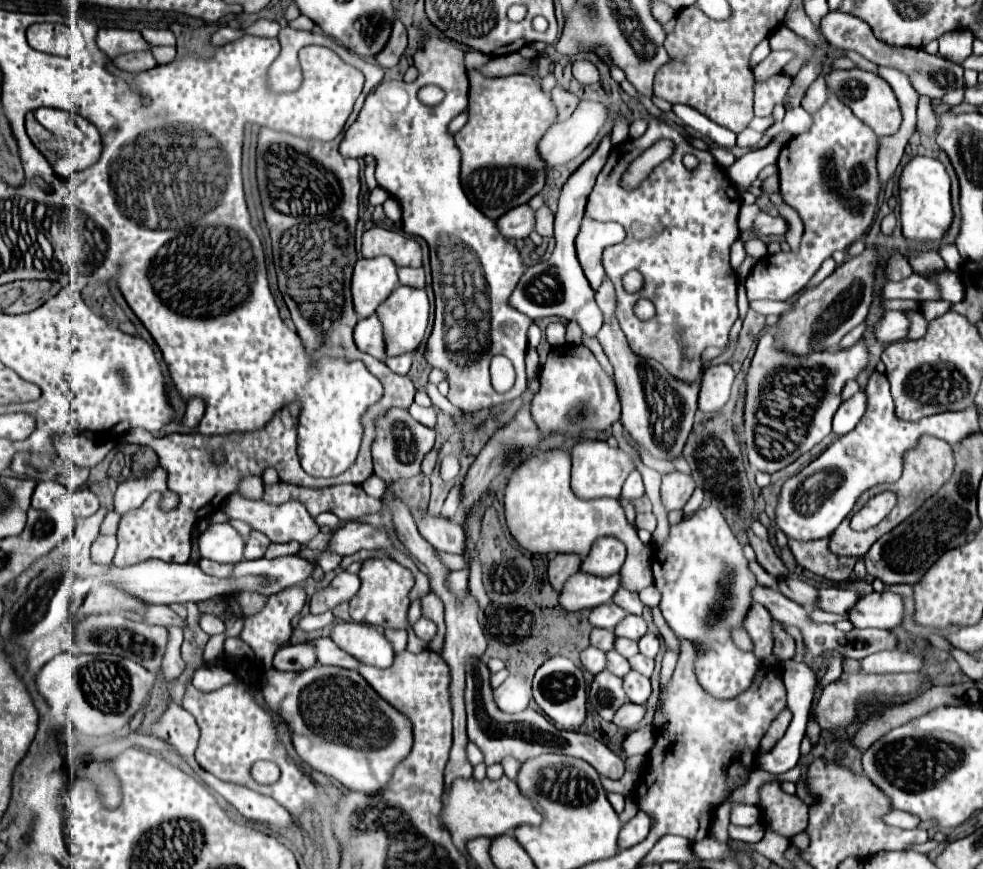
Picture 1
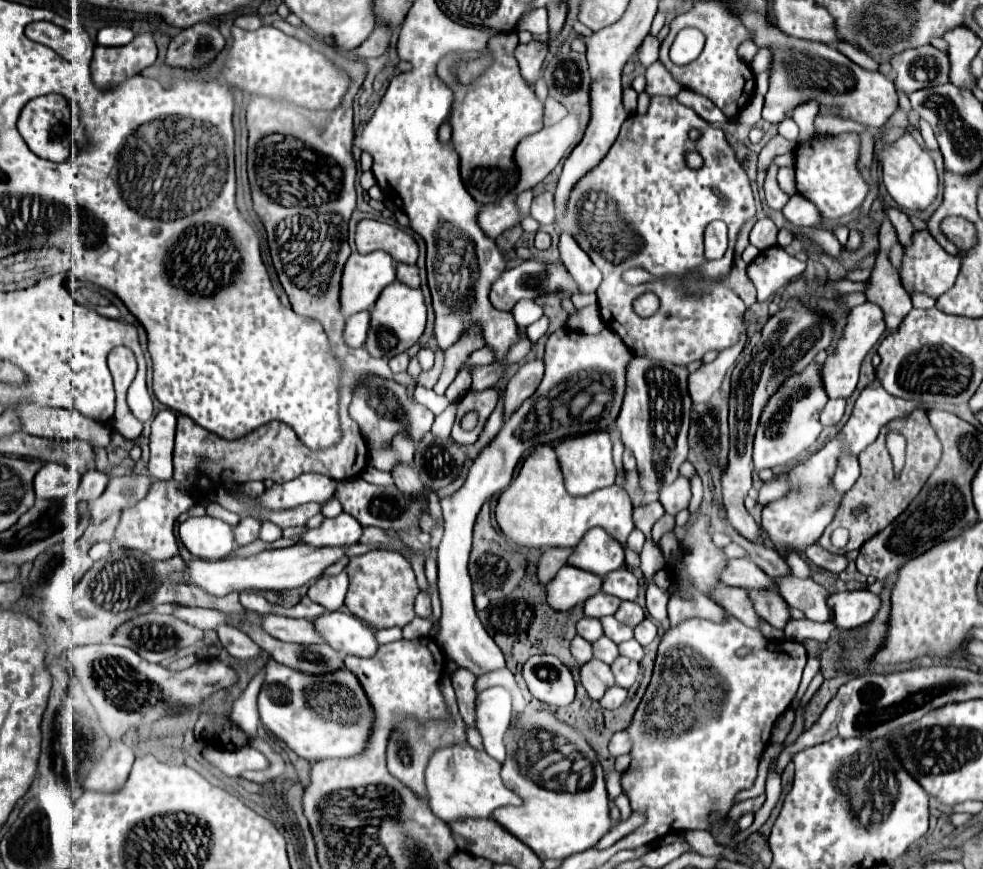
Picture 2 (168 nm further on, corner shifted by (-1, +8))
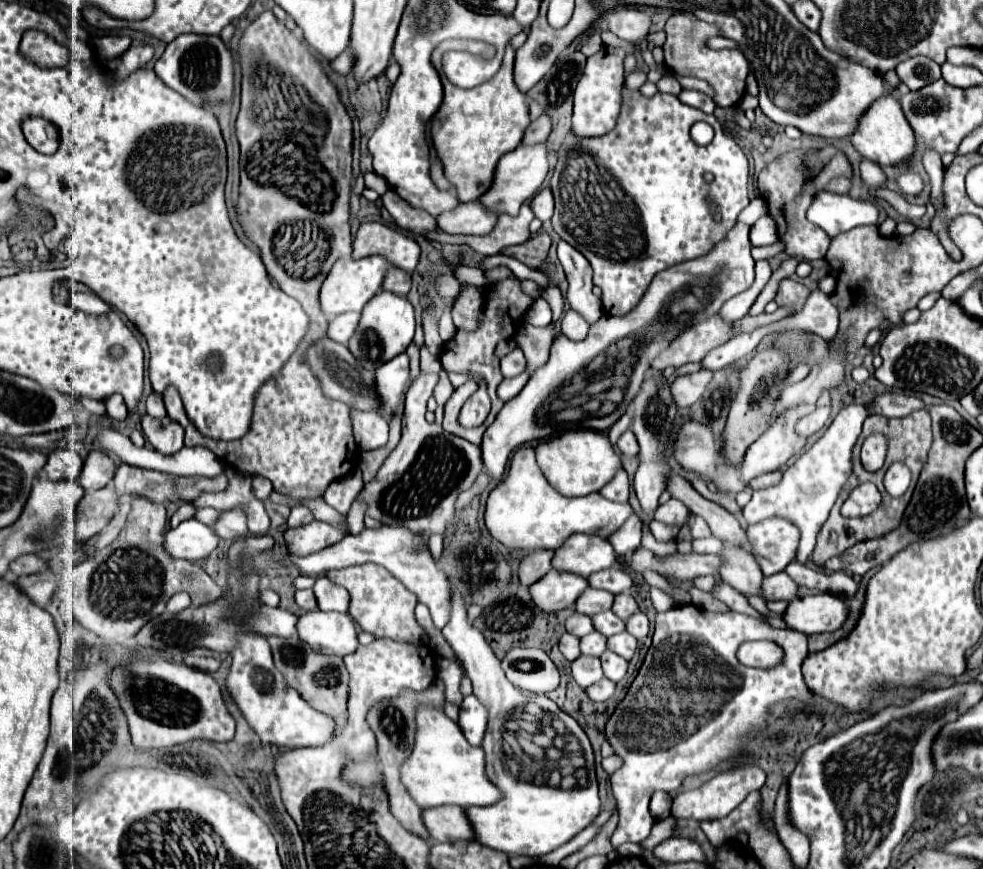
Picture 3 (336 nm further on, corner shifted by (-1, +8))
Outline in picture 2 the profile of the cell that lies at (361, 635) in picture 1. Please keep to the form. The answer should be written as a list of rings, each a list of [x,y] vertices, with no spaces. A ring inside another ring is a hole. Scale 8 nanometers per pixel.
[[[325,613],[315,619],[315,627],[319,629],[319,633],[323,633],[325,641],[333,649],[345,651],[347,655],[373,657],[379,649],[375,629],[349,613]]]

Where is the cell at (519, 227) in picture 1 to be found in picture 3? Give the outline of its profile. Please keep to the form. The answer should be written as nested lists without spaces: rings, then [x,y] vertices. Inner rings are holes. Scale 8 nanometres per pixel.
[[[459,203],[455,209],[435,217],[441,231],[449,235],[483,235],[493,229],[497,215],[487,213],[481,203]]]

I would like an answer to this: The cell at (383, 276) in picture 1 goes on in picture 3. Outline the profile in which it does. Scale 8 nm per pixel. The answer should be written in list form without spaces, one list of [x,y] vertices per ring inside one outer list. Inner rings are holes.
[[[373,255],[373,257],[365,257],[365,259],[339,259],[333,269],[329,271],[329,275],[325,277],[323,285],[321,285],[321,291],[319,291],[319,305],[321,305],[321,311],[327,319],[333,319],[341,313],[349,313],[349,311],[361,311],[363,305],[377,293],[381,291],[381,283],[383,283],[383,277],[387,273],[387,267],[389,263],[379,257],[379,255]]]

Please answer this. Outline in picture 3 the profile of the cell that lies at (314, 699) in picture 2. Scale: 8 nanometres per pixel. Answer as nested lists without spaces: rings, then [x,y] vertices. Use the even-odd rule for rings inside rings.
[[[239,635],[239,643],[235,647],[235,651],[231,653],[233,663],[227,675],[227,693],[231,695],[231,699],[235,701],[235,705],[239,707],[239,711],[243,713],[245,721],[251,725],[251,729],[261,737],[263,743],[271,743],[283,749],[295,749],[295,747],[319,747],[325,745],[335,729],[335,723],[331,721],[331,717],[311,709],[307,705],[307,701],[303,701],[303,697],[299,697],[299,693],[295,689],[291,689],[285,681],[283,675],[275,669],[273,659],[271,659],[271,649],[265,637],[259,635]]]

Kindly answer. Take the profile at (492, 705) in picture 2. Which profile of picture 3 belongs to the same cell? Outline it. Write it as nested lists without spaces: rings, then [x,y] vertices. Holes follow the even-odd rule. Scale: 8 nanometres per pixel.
[[[469,695],[463,699],[459,707],[459,727],[465,735],[465,739],[471,745],[481,745],[483,733],[487,727],[487,709],[483,709],[481,701],[475,695]]]

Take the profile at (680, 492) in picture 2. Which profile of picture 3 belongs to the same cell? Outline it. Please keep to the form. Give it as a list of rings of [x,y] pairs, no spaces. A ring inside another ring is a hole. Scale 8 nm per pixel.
[[[669,499],[655,511],[655,519],[665,525],[685,525],[687,517],[689,517],[687,507],[677,499]]]

